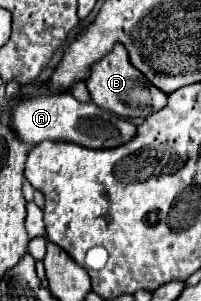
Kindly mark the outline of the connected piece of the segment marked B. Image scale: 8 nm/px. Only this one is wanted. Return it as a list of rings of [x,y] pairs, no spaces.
[[[115,43],[113,49],[99,59],[97,63],[91,65],[89,77],[87,77],[87,89],[95,105],[113,111],[123,117],[135,117],[135,119],[145,119],[147,115],[159,111],[163,103],[167,103],[167,95],[159,91],[143,73],[139,73],[127,55],[127,49],[123,43]]]

